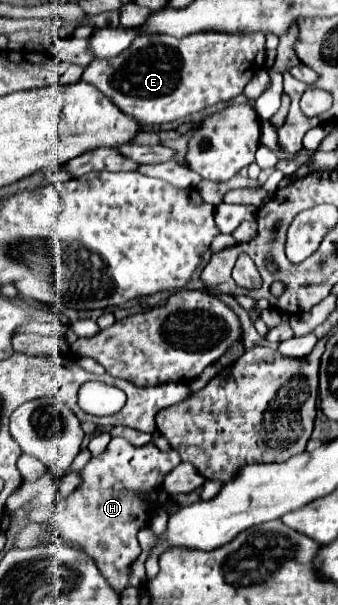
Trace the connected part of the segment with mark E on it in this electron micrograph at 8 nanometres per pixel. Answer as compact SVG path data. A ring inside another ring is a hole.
M201 31L201 33L191 33L191 35L187 35L187 37L181 37L181 39L177 39L177 37L173 37L173 35L157 35L157 33L139 33L133 41L131 41L131 45L125 49L125 51L121 51L117 57L111 57L111 59L95 59L89 67L85 67L85 71L83 71L83 81L87 81L87 83L91 83L91 85L95 85L95 87L99 87L99 91L103 91L121 111L125 111L127 115L133 115L135 119L139 119L141 123L149 123L149 125L161 125L161 123L171 123L171 121L175 121L175 119L181 119L181 117L187 117L187 115L191 115L191 113L197 113L197 111L201 111L201 109L205 109L205 107L211 107L211 105L217 105L217 103L221 103L221 101L231 101L233 97L237 97L237 95L241 95L243 93L243 87L251 81L251 77L259 71L259 51L261 51L261 67L263 67L263 63L265 63L265 35L263 33L251 33L251 35L235 35L235 33L219 33L219 31Z

